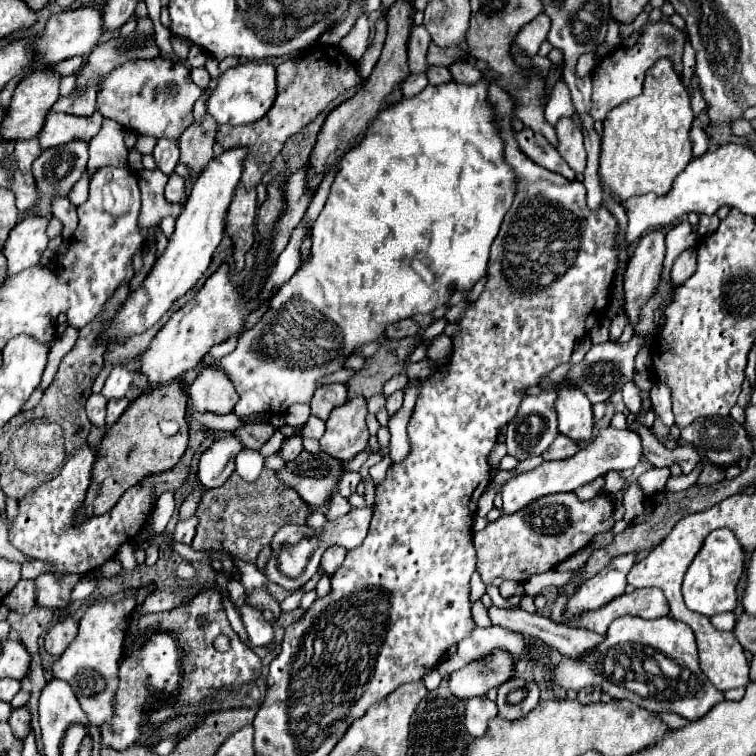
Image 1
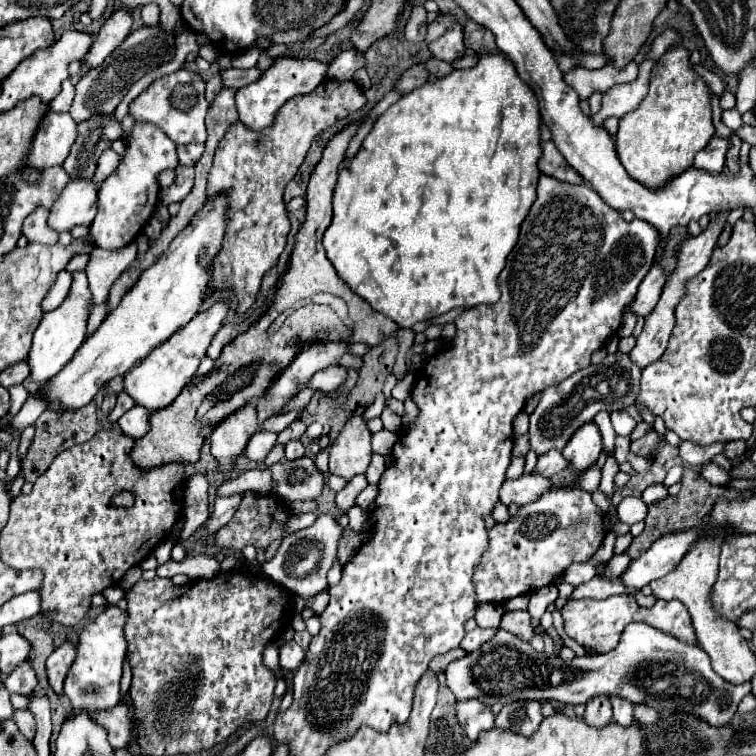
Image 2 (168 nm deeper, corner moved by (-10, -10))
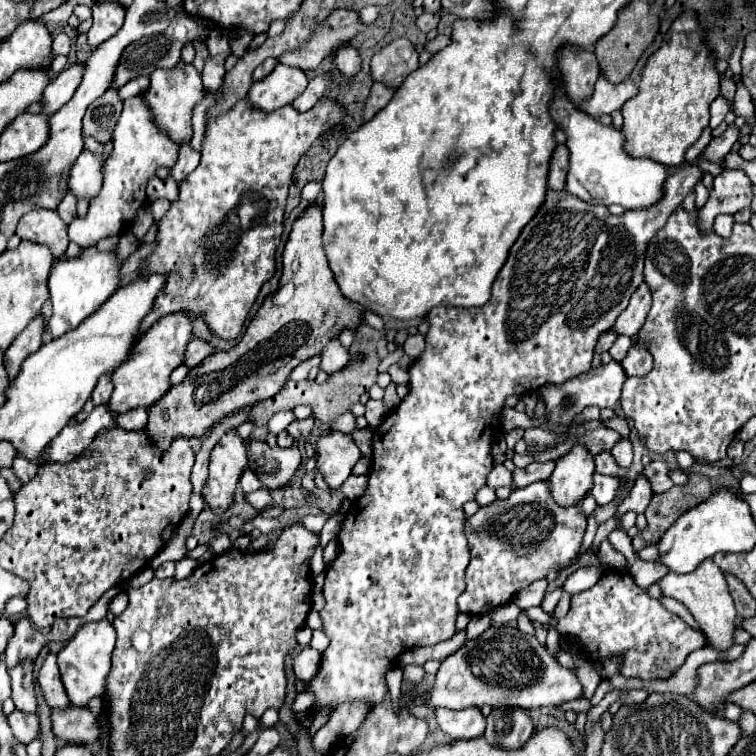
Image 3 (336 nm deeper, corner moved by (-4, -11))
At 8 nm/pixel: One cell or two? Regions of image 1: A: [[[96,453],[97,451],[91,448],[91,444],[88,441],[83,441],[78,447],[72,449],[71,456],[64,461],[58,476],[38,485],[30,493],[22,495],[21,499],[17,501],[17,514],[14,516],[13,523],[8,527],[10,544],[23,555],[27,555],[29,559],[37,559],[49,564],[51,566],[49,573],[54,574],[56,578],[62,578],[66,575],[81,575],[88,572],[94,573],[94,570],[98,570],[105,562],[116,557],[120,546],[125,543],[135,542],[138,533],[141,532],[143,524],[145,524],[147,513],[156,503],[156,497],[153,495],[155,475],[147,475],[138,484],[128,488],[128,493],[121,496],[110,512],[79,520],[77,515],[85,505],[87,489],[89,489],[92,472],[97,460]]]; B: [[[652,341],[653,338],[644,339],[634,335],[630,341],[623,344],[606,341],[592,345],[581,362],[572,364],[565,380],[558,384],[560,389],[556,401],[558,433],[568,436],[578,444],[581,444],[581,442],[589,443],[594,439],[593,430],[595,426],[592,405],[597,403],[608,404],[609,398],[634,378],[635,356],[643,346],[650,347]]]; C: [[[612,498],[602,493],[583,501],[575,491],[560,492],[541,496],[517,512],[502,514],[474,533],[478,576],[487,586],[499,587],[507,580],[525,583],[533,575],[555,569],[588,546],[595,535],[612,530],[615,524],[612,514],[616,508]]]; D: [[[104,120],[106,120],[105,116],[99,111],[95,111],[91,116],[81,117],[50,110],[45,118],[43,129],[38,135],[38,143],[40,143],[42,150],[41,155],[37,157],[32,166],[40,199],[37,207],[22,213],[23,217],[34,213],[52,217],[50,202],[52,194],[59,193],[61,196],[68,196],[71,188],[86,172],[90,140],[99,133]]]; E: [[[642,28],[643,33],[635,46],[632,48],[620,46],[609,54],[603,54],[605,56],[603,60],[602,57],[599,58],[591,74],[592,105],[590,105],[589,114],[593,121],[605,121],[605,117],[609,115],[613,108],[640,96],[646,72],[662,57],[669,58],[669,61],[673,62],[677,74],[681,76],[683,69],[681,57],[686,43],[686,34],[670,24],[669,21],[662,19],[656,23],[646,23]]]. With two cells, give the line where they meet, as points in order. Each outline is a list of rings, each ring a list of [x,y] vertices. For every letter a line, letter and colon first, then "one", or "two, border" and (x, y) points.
A: one
B: two, border (564, 382), (576, 386), (592, 404)
C: one
D: two, border (89, 140), (79, 137), (60, 145), (48, 147), (42, 151)
E: one

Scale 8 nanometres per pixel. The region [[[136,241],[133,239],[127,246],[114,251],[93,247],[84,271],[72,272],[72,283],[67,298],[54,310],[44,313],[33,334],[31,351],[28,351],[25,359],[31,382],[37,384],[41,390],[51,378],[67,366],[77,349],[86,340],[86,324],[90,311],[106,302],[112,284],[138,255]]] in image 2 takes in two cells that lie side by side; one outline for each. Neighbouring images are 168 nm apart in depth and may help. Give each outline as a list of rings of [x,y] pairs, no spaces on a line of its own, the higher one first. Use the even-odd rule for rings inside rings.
[[[133,239],[127,246],[114,251],[93,247],[84,269],[91,291],[88,311],[106,302],[112,284],[138,255],[136,241]]]
[[[84,271],[72,272],[72,283],[67,298],[54,310],[44,313],[39,326],[33,334],[31,351],[25,359],[29,368],[31,382],[37,384],[41,390],[49,380],[54,378],[71,361],[77,349],[86,340],[86,324],[90,311],[91,291],[88,287],[87,275]]]

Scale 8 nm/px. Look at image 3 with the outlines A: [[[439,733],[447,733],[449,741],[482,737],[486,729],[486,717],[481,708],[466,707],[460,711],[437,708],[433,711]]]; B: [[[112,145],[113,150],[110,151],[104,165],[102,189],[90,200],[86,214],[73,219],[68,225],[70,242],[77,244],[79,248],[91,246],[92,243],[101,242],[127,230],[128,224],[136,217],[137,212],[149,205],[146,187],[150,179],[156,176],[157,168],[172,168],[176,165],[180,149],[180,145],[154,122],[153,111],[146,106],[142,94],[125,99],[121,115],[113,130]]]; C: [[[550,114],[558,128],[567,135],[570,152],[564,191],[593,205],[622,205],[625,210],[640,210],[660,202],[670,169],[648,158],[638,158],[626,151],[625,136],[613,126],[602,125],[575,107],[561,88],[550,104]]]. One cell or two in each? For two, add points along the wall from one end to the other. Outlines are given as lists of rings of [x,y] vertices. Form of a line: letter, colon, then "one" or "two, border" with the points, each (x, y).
A: one
B: one
C: one

